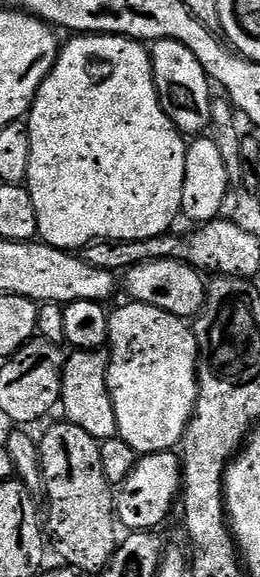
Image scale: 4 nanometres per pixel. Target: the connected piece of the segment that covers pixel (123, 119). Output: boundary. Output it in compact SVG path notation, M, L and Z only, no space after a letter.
M81 34L72 36L67 43L61 45L59 54L56 55L56 63L52 71L46 76L46 80L38 88L36 99L32 102L32 108L26 115L28 131L30 132L30 172L28 173L28 181L26 183L30 192L30 200L34 200L34 212L38 212L38 238L45 246L53 246L55 250L67 250L69 252L79 251L85 246L89 246L91 242L99 242L107 240L110 242L145 242L148 238L159 238L162 234L167 234L173 228L176 217L179 219L182 214L182 184L186 180L186 156L188 155L189 143L186 141L185 135L170 120L170 116L166 116L166 112L160 103L160 97L156 91L154 84L154 76L152 75L152 56L149 47L143 42L136 42L133 38L123 38L117 34Z

